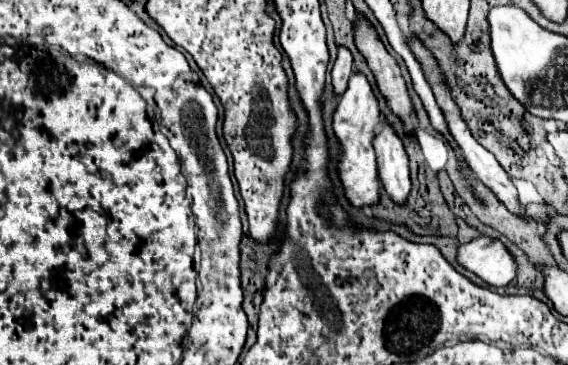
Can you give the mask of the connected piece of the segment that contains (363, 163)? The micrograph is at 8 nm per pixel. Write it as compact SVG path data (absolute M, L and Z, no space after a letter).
M352 73L348 81L348 89L340 97L338 109L334 113L334 133L342 145L338 171L344 185L344 193L350 199L350 203L356 207L378 203L378 195L380 195L378 171L376 171L376 155L372 147L372 139L378 123L380 123L380 107L368 79L360 73Z

